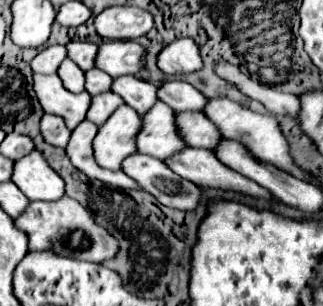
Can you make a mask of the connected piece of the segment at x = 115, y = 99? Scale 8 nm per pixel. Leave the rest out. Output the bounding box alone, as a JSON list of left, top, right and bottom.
[86,91,124,125]

